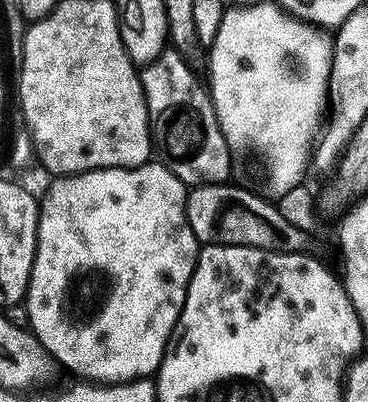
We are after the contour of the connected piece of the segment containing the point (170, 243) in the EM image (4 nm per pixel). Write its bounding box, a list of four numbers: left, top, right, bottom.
[23,162,199,384]

